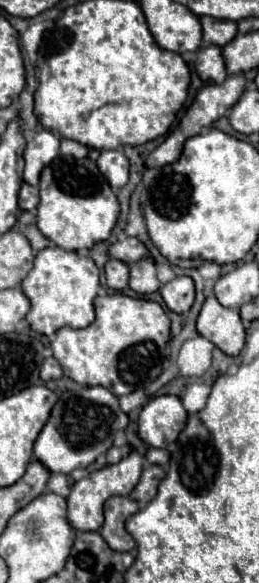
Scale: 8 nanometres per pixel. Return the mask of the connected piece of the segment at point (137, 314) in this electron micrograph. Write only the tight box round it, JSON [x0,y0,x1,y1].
[51,293,171,397]

